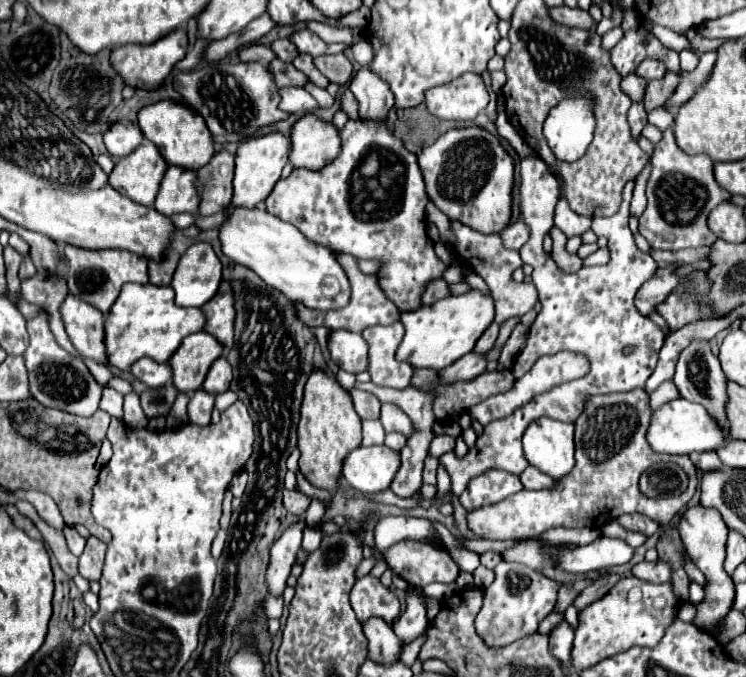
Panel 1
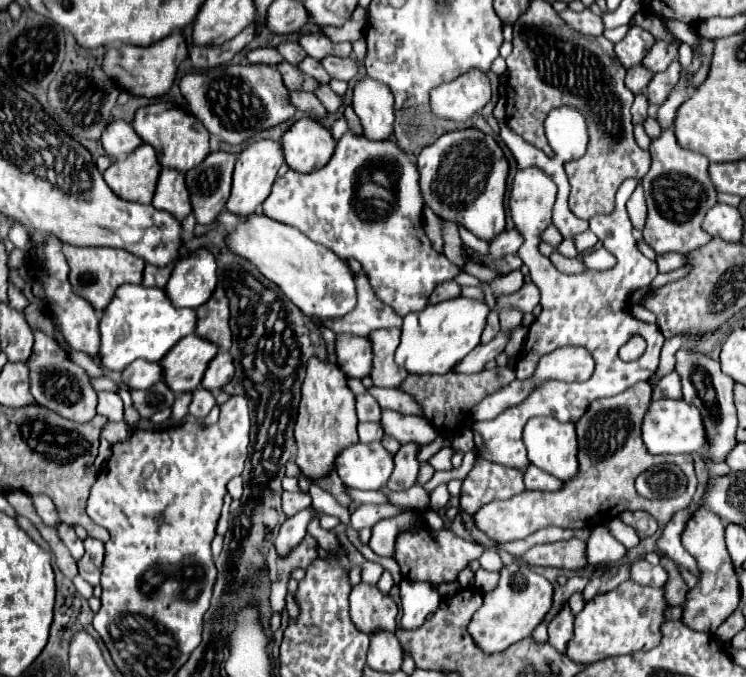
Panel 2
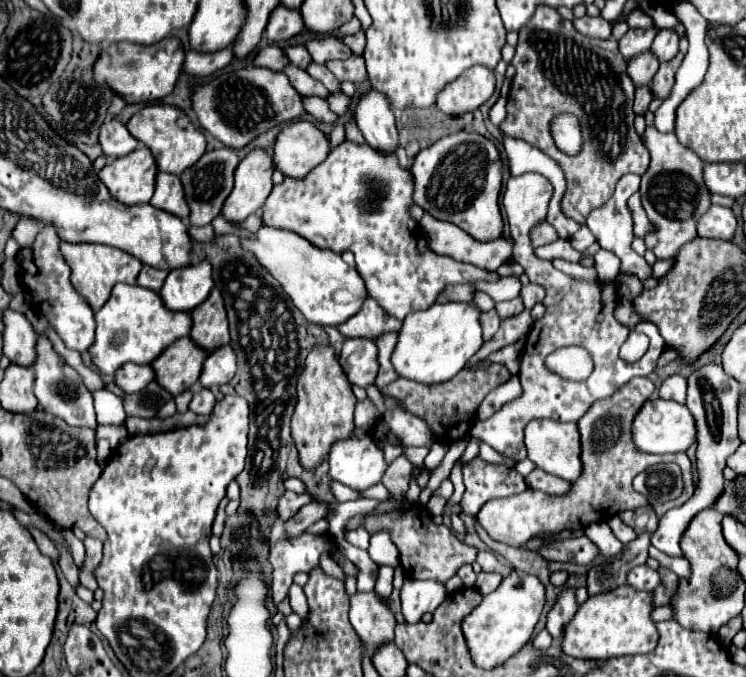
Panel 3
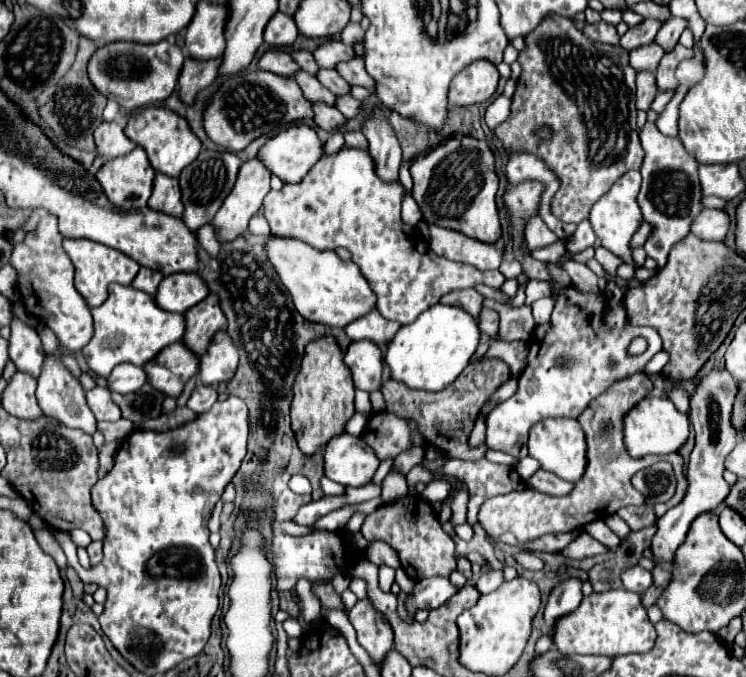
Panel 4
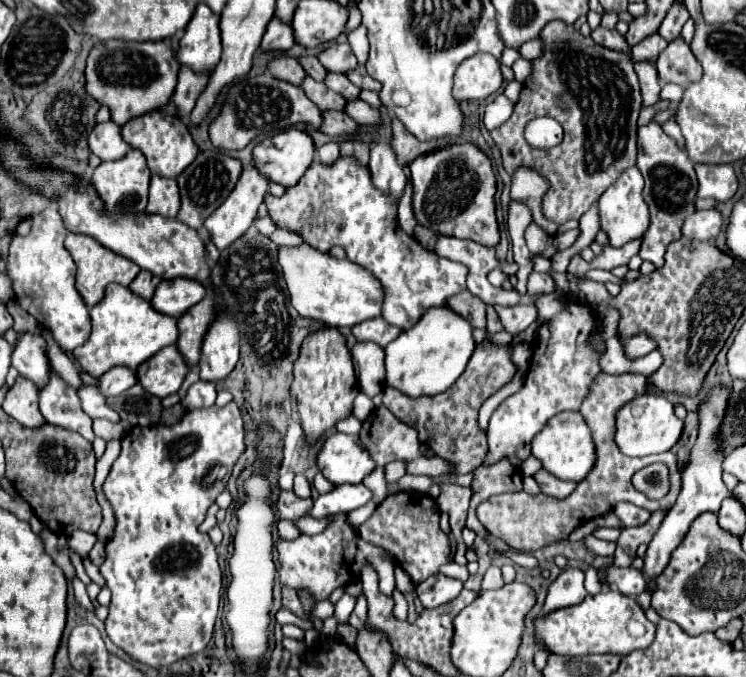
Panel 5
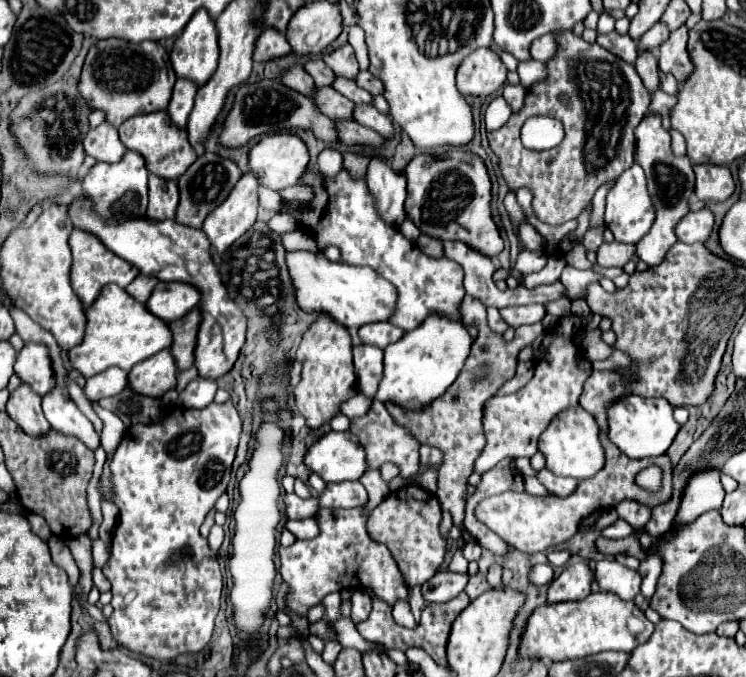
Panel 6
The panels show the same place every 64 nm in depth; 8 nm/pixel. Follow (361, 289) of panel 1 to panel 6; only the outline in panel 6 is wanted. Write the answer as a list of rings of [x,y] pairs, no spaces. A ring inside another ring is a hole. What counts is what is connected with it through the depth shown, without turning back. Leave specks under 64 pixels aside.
[[[372,322],[368,326],[360,326],[358,336],[364,344],[386,348],[388,344],[400,340],[404,336],[404,330],[400,330],[398,326],[392,326],[390,322]]]

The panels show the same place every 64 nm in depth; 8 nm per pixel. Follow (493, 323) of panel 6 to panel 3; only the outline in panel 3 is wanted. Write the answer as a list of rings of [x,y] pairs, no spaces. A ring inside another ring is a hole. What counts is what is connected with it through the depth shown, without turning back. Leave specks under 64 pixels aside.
[[[490,310],[490,312],[482,314],[480,322],[482,322],[482,330],[484,330],[484,342],[488,342],[496,334],[496,330],[500,326],[500,318],[498,318],[496,310]]]

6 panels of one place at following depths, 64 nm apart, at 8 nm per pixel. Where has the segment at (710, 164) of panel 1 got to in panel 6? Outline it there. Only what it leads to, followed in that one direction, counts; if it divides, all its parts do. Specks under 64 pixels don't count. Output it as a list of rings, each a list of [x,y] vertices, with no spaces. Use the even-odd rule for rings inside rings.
[[[660,114],[648,116],[638,124],[638,128],[636,128],[636,164],[642,166],[642,170],[646,174],[648,194],[650,194],[650,198],[654,202],[654,210],[656,210],[656,218],[654,218],[650,232],[636,244],[636,256],[640,260],[644,260],[648,266],[658,266],[664,260],[672,242],[678,240],[674,234],[674,228],[680,222],[680,218],[684,218],[690,212],[688,198],[694,192],[692,164],[690,164],[688,156],[674,156],[670,144],[672,144],[672,140],[670,140],[668,130],[662,128]]]

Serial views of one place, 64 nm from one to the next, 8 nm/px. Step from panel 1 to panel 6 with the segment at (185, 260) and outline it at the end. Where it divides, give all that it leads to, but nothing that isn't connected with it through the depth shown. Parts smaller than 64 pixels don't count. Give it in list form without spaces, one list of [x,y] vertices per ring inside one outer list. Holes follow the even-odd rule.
[[[158,282],[150,300],[148,310],[164,322],[174,322],[186,316],[200,302],[200,290],[184,282]]]

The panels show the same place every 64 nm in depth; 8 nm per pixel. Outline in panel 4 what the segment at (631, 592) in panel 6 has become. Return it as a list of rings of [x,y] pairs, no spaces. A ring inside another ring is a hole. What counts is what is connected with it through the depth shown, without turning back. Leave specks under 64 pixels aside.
[[[632,566],[622,574],[622,584],[626,590],[642,594],[646,588],[652,586],[652,574],[642,566]]]

